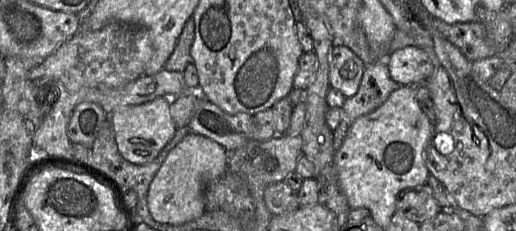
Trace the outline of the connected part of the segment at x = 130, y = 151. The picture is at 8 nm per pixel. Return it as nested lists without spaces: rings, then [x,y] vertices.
[[[163,97],[116,109],[110,115],[110,124],[120,154],[135,165],[145,165],[153,161],[174,137],[177,129],[170,113],[170,100]]]

